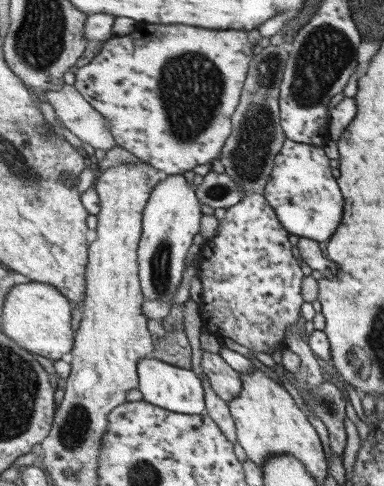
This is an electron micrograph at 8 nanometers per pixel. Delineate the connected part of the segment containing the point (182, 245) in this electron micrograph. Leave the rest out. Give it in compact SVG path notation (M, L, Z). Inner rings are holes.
M183 175L167 176L153 188L143 210L142 234L138 245L138 275L143 295L147 299L173 303L173 295L181 285L179 281L183 279L187 251L199 231L199 221L201 203Z

